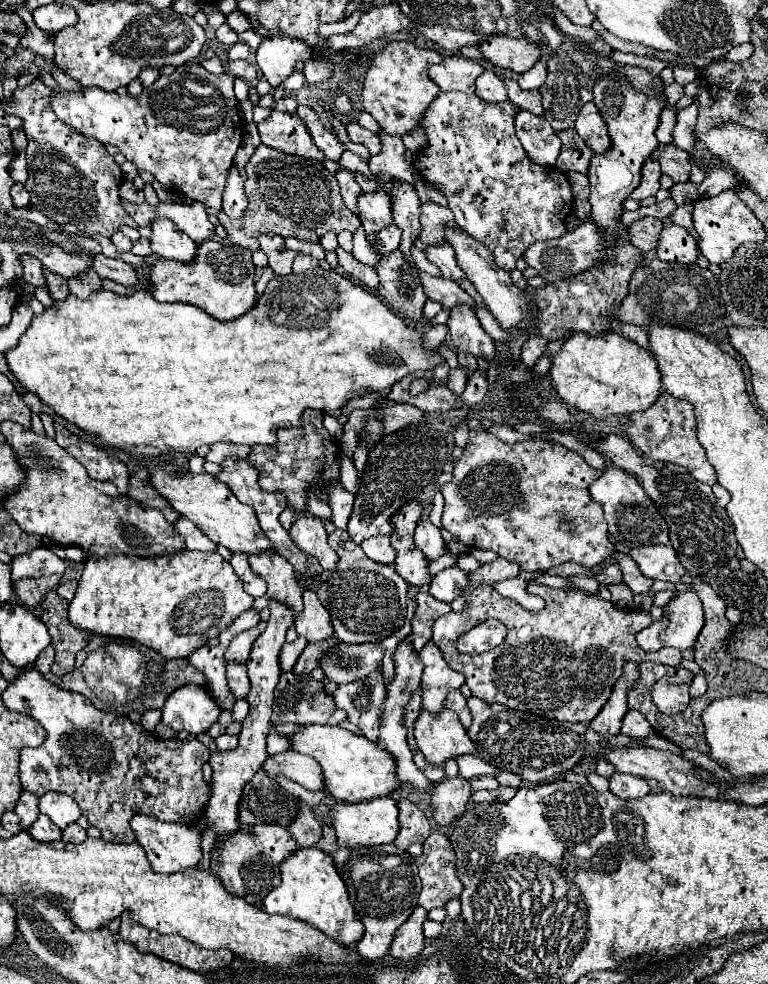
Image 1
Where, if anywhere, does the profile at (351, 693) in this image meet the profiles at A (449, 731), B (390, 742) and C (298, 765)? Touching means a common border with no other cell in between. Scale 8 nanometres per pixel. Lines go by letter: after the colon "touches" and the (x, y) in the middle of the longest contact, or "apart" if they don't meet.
A: apart
B: touches (381, 714)
C: apart

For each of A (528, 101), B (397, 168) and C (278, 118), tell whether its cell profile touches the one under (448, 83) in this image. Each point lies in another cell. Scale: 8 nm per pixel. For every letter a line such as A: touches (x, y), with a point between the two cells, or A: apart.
A: apart
B: apart
C: apart

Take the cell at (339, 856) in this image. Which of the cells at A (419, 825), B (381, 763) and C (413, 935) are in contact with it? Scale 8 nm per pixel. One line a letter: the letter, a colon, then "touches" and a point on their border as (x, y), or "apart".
A: touches (399, 847)
B: apart
C: touches (398, 927)

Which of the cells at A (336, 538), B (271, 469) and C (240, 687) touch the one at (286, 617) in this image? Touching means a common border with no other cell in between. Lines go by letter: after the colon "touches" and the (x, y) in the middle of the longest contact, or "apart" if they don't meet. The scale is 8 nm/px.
A: apart
B: apart
C: touches (248, 678)

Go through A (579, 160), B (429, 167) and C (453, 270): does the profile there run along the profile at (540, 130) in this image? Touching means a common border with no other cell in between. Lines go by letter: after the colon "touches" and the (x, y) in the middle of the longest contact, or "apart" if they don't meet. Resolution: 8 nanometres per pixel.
A: touches (560, 148)
B: touches (523, 146)
C: apart

